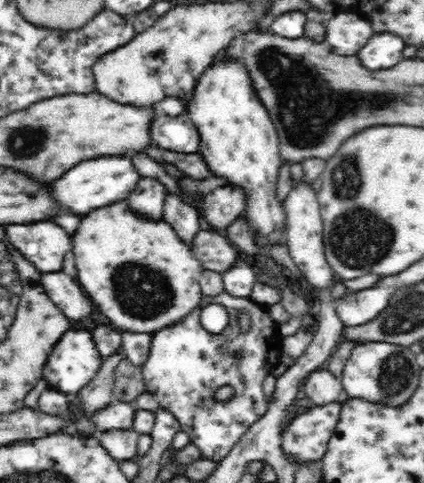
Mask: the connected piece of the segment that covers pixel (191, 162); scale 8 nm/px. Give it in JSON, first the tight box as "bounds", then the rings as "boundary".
{"bounds":[145,146,215,180],"boundary":[[[149,146],[145,151],[151,159],[155,161],[167,161],[171,165],[177,166],[186,176],[197,180],[203,180],[215,177],[212,171],[200,153],[183,153],[174,151],[161,151],[155,147]]]}

